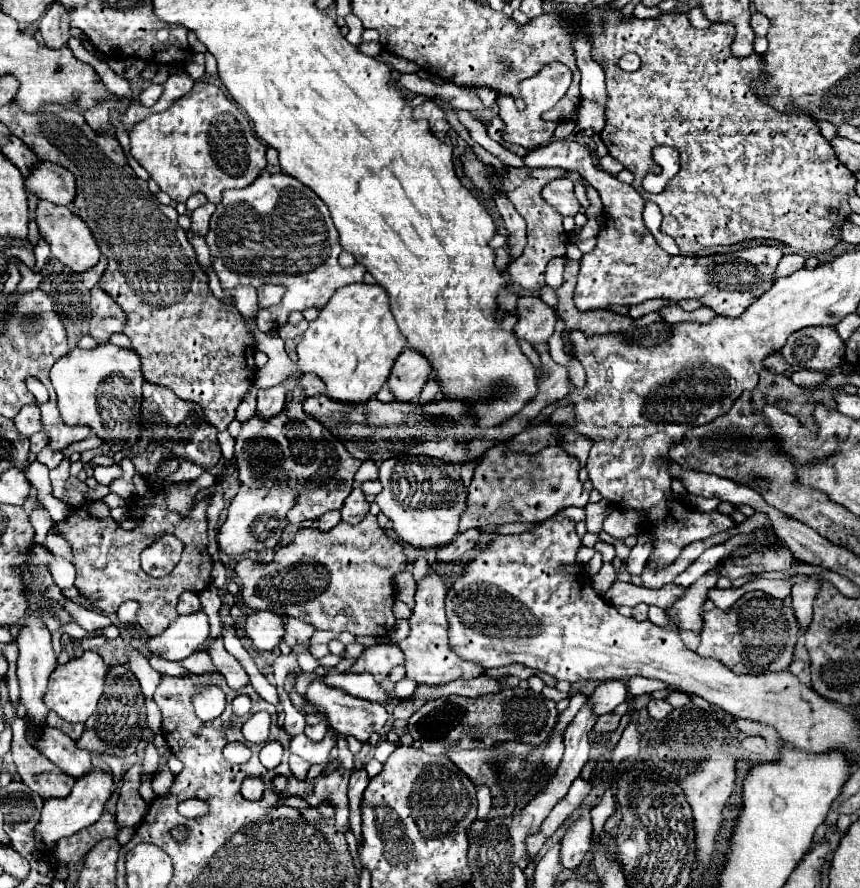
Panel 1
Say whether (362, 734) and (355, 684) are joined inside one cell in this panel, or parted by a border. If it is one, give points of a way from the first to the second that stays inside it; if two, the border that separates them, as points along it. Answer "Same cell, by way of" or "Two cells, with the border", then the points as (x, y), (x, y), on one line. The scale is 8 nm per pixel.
Two cells, with the border (323, 677), (323, 683), (329, 684), (331, 687), (341, 688), (343, 691), (349, 692), (349, 695), (359, 696), (361, 699), (385, 705)

